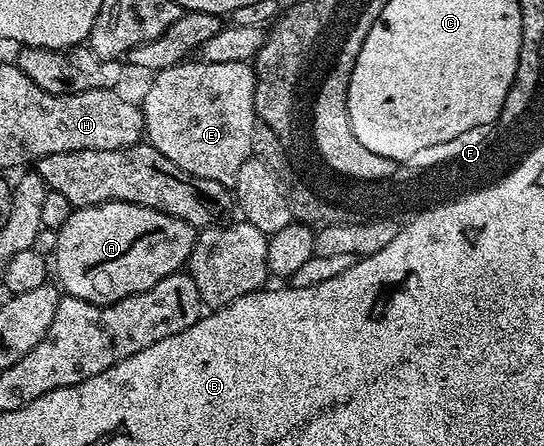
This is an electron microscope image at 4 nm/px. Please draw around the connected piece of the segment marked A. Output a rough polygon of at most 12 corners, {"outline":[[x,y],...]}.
{"outline":[[79,206],[51,255],[68,297],[110,306],[188,263],[191,223]]}

